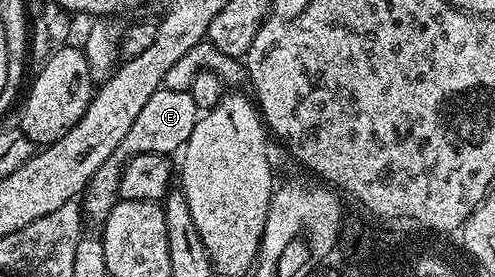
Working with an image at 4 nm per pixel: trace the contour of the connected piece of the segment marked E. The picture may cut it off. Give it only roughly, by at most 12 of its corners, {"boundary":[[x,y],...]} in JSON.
{"boundary":[[190,90],[149,96],[117,152],[93,172],[83,214],[102,223],[120,201],[123,165],[182,151],[199,122]]}

